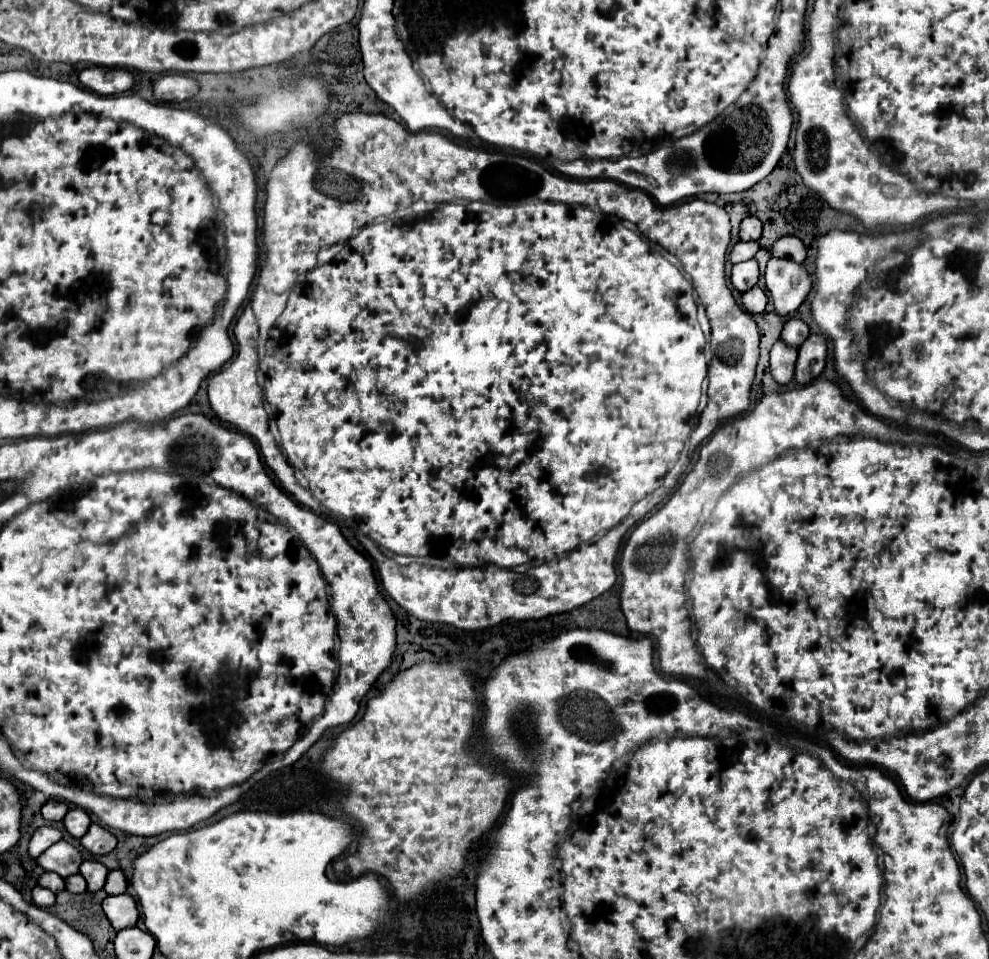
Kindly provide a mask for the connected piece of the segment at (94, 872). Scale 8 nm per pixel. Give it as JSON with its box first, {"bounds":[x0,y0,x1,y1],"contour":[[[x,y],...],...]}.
{"bounds":[80,860,108,892],"contour":[[[84,860],[80,866],[80,874],[84,876],[84,880],[88,882],[88,890],[96,892],[104,888],[106,876],[108,876],[108,868],[96,860]]]}

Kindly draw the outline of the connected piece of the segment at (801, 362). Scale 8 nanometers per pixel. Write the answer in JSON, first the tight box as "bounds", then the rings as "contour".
{"bounds":[796,334,826,386],"contour":[[[810,334],[810,338],[798,350],[796,362],[796,382],[800,386],[816,380],[826,364],[826,340],[820,334]]]}

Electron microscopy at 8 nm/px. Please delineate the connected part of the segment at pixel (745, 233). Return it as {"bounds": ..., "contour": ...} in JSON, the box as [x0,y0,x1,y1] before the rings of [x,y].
{"bounds":[740,216,762,240],"contour":[[[748,216],[740,224],[740,240],[760,240],[762,236],[762,222],[754,216]]]}

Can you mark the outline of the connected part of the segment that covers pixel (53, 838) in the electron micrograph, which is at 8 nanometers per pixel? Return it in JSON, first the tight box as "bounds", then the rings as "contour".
{"bounds":[28,826,62,858],"contour":[[[42,826],[34,832],[32,840],[30,840],[30,846],[28,846],[28,852],[32,858],[38,858],[44,850],[48,850],[52,844],[56,844],[58,840],[62,840],[62,832],[54,826]]]}

